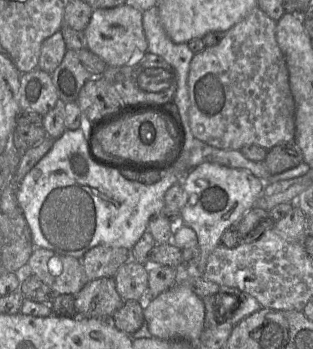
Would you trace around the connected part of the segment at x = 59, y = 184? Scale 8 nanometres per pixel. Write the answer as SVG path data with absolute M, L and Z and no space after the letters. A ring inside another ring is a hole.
M90 121L86 122L86 124L82 124L76 130L66 129L60 137L54 139L52 148L49 152L25 175L19 184L16 190L16 200L31 230L31 239L35 248L48 249L58 254L71 256L78 259L82 259L83 255L88 250L101 244L114 247L124 247L131 250L143 234L148 230L148 224L152 217L160 214L165 207L165 194L167 190L174 184L178 183L178 180L169 179L169 171L166 172L166 175L164 175L159 181L153 184L144 184L139 181L129 180L122 175L120 170L104 165L98 161L94 155L93 137L95 129L95 123Z

